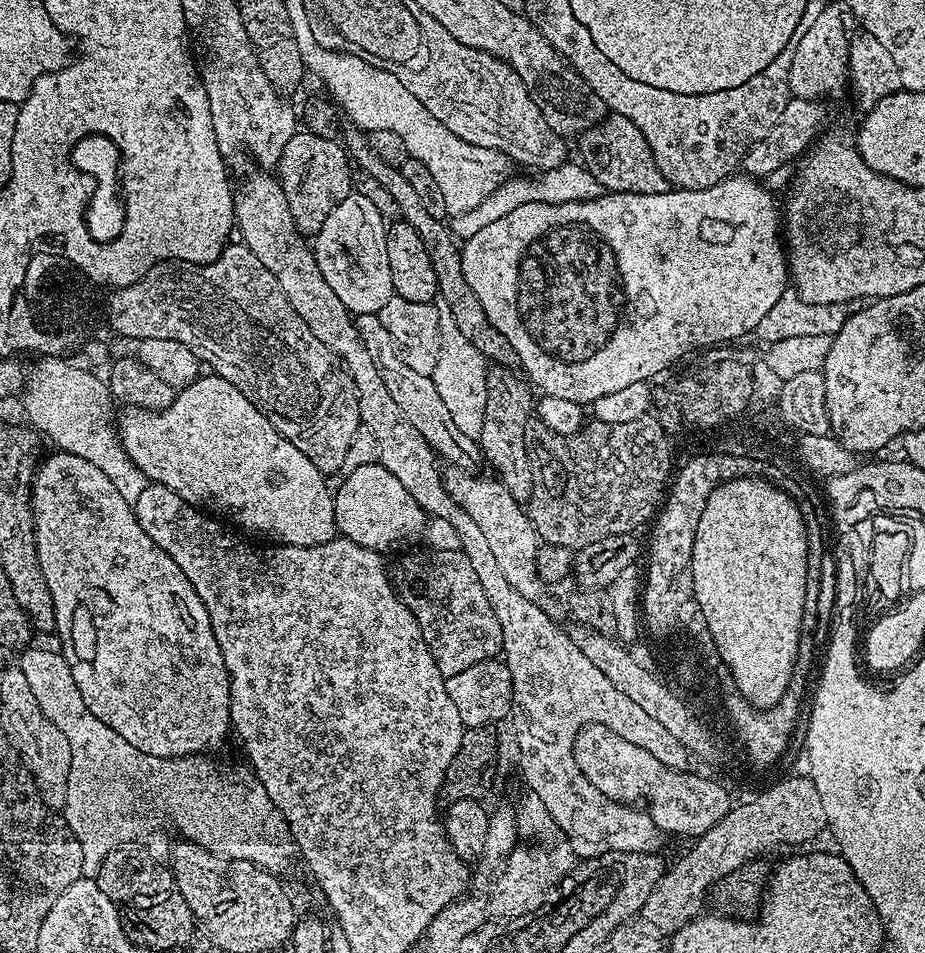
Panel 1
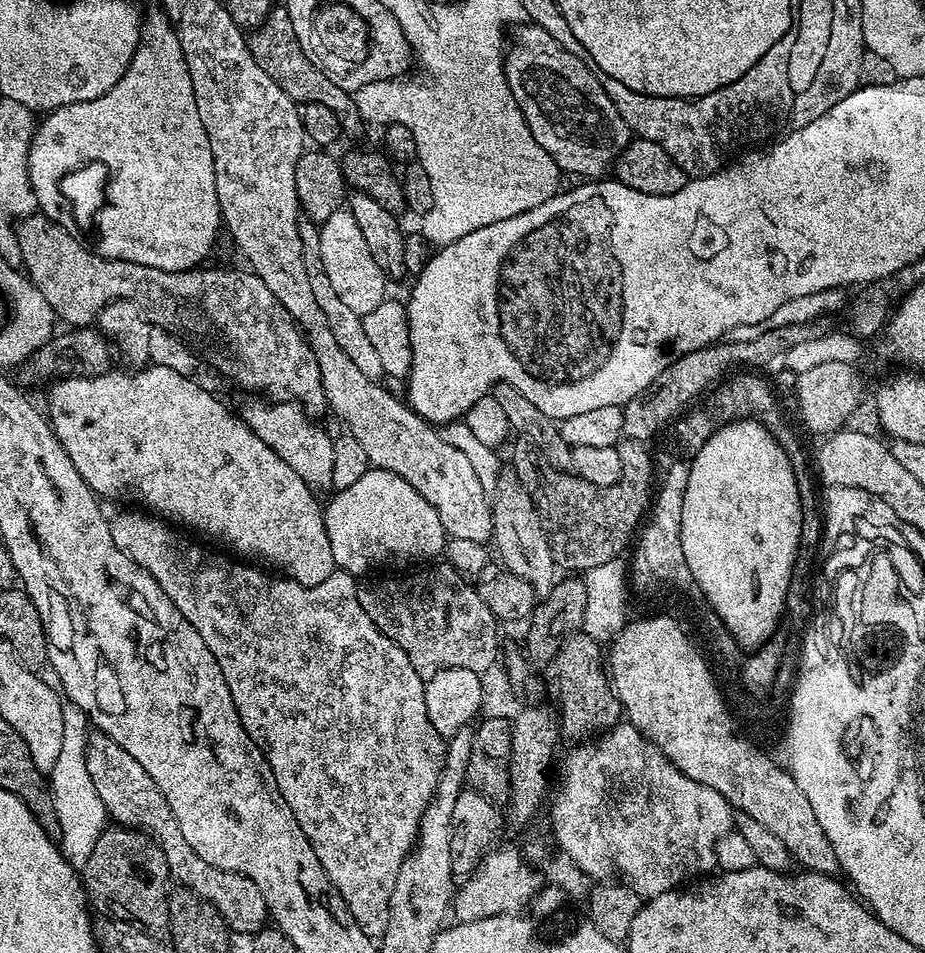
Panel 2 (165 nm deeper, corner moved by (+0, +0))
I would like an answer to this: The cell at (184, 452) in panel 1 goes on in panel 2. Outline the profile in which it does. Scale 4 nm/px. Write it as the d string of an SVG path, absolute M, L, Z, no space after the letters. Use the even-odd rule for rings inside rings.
M161 364L141 367L139 370L116 371L109 370L101 376L66 376L63 380L55 381L49 387L52 389L48 392L48 408L46 407L48 422L52 425L58 442L70 456L74 470L78 470L86 486L90 486L90 490L95 492L97 497L105 501L106 499L137 500L140 503L137 505L141 509L151 510L157 517L173 525L185 524L186 527L193 528L194 531L201 532L202 535L209 536L210 539L217 540L220 544L225 544L225 546L220 545L225 549L233 548L233 550L228 550L233 553L241 552L241 554L236 553L241 557L251 558L265 565L273 564L273 566L268 566L279 570L289 580L305 584L307 588L318 586L318 582L326 582L326 578L330 578L330 574L337 571L334 554L330 554L330 538L326 534L321 501L318 502L312 497L315 496L313 489L309 488L306 482L302 482L302 478L298 478L298 474L294 474L294 470L290 470L290 466L286 466L286 462L282 462L282 458L278 458L278 454L274 454L274 450L270 450L270 446L266 446L266 442L258 438L258 434L251 432L237 413L235 416L218 397L211 396L202 385L195 384L192 376L183 376L178 374L178 370L170 370Z

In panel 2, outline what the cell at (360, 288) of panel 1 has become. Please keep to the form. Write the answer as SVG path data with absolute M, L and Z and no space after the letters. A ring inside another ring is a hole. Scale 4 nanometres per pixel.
M341 210L330 214L330 218L322 221L320 224L320 257L322 266L326 270L326 278L330 278L330 283L338 293L338 298L342 298L344 305L350 306L354 314L362 318L370 314L374 306L378 306L385 300L384 271L370 255L362 229L358 227L358 222L354 222L354 214Z

